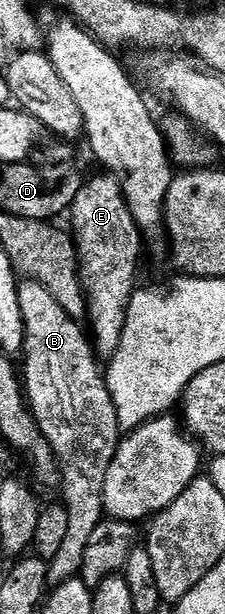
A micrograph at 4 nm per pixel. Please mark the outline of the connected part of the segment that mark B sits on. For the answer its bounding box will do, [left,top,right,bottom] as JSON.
[19,280,121,585]

